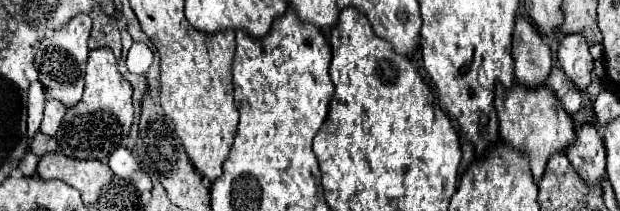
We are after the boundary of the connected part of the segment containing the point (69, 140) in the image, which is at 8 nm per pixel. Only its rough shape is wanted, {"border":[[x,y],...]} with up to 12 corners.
{"border":[[110,49],[90,51],[82,101],[56,133],[102,163],[132,127],[132,85]]}

